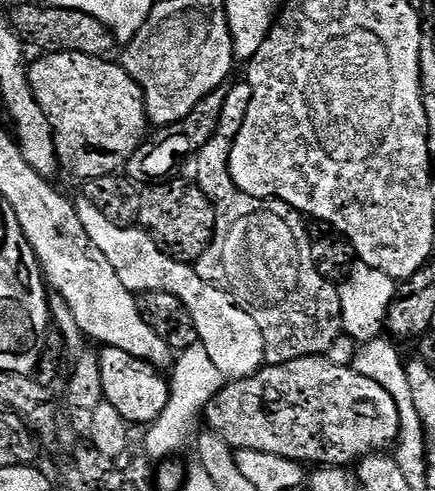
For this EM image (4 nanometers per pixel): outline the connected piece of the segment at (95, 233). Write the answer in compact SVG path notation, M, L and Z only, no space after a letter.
M83 194L77 195L74 203L90 242L94 242L94 246L98 246L102 254L106 254L106 262L114 266L118 278L122 278L122 286L126 286L134 294L174 294L174 298L184 303L186 310L190 310L194 318L199 343L204 344L214 366L224 377L229 381L245 380L265 367L262 330L258 330L258 322L254 322L254 318L250 318L250 314L246 314L246 310L232 297L227 296L221 288L198 278L191 263L170 258L143 228L110 222L110 218L106 218L106 214L102 214L102 210L98 210L98 206L90 203Z

